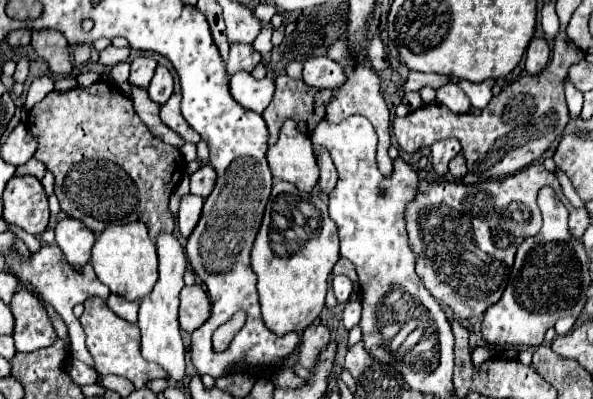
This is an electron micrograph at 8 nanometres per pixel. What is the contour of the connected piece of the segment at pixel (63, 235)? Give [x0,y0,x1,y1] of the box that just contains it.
[56,217,96,267]

